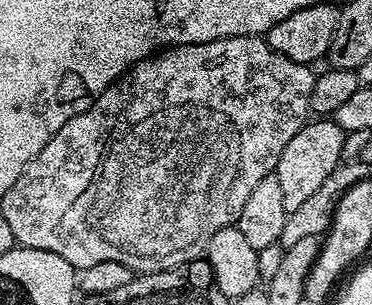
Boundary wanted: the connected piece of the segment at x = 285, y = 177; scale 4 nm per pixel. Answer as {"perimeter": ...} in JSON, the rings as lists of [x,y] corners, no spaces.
{"perimeter":[[[315,118],[303,125],[303,129],[293,134],[293,139],[285,150],[281,150],[281,158],[277,162],[274,175],[281,182],[281,194],[285,201],[285,210],[292,212],[302,206],[333,174],[333,170],[343,160],[342,144],[344,131],[331,118]]]}

